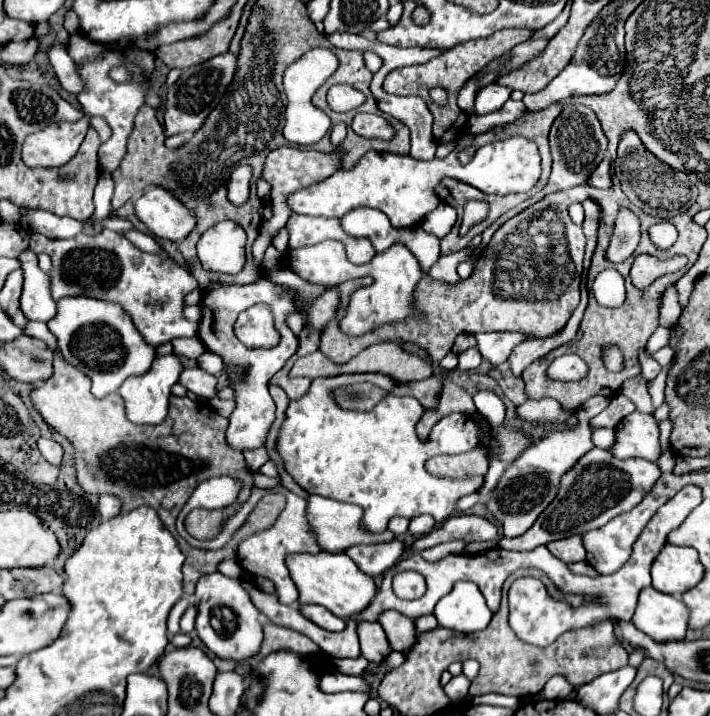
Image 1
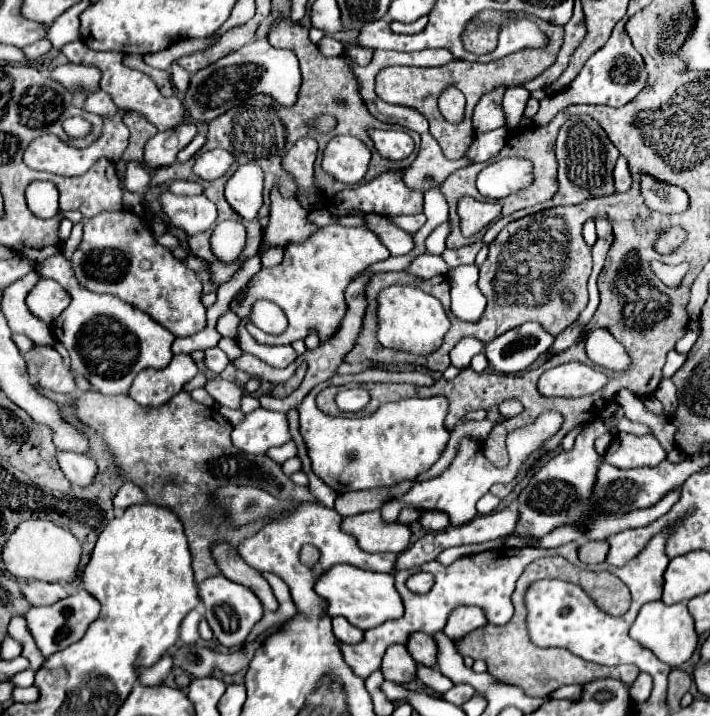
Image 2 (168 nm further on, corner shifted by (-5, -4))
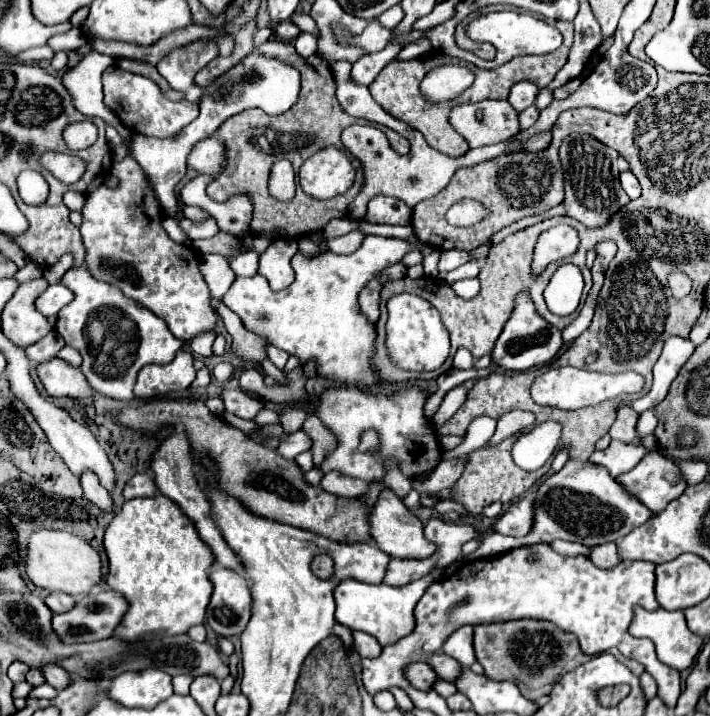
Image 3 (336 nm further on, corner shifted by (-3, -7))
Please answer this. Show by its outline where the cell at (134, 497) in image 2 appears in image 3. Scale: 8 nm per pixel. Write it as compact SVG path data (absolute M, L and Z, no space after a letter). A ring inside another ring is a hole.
M139 472L135 474L123 488L123 498L131 500L131 498L147 498L147 496L155 496L155 482L147 472Z

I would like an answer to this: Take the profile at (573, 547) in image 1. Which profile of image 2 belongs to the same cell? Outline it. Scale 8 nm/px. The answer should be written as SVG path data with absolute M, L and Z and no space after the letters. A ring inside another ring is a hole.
M585 541L583 545L579 545L579 561L587 563L587 565L595 565L595 563L603 563L605 555L609 551L609 545L605 541Z

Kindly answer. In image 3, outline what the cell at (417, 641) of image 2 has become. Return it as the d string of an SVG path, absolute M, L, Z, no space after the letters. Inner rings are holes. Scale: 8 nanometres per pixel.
M435 652L429 658L429 664L439 674L441 680L449 680L449 682L455 682L457 674L461 674L461 670L463 670L463 666L455 658L449 658L445 652Z

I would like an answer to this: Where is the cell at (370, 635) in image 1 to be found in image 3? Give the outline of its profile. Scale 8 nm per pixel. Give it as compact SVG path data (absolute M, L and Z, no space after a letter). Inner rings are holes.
M415 662L415 664L407 666L405 676L413 684L413 688L419 688L419 690L431 690L433 682L437 682L437 678L439 678L427 662Z

